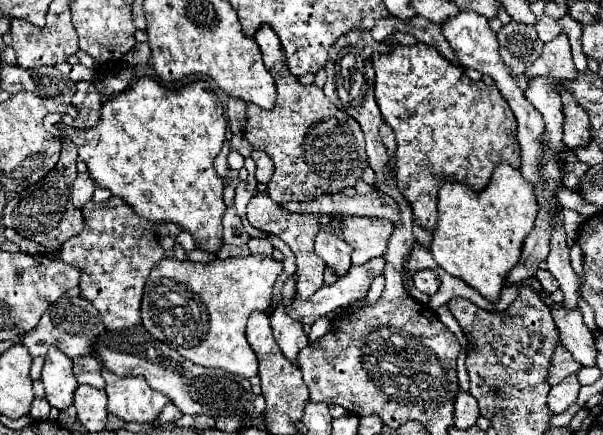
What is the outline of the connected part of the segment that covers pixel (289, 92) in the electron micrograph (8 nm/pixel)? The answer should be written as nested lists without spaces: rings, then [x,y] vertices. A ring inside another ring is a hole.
[[[262,26],[254,40],[264,56],[266,70],[276,82],[278,100],[272,110],[246,106],[248,124],[244,136],[252,142],[254,150],[264,150],[274,162],[274,174],[268,184],[270,198],[274,202],[306,200],[352,188],[362,178],[364,168],[368,168],[366,142],[360,124],[326,100],[320,88],[314,84],[302,86],[298,78],[290,74],[280,40],[270,26]]]

